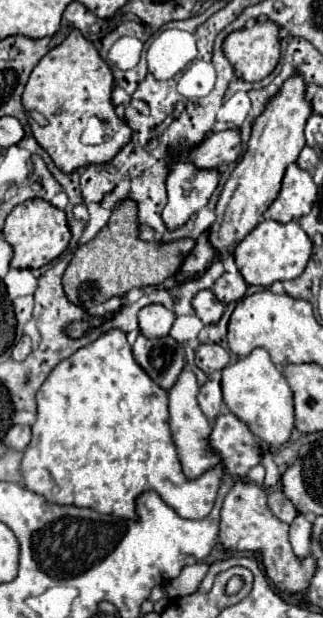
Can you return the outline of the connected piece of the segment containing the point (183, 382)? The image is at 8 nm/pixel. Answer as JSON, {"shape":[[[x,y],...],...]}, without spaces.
{"shape":[[[182,371],[176,385],[168,393],[168,399],[170,399],[170,429],[172,429],[174,445],[176,445],[176,451],[178,451],[178,459],[182,463],[182,471],[188,479],[196,479],[204,471],[222,463],[220,455],[210,447],[208,437],[212,433],[212,425],[204,417],[204,413],[200,411],[196,397],[198,397],[198,383],[196,383],[194,373],[192,371]]]}

